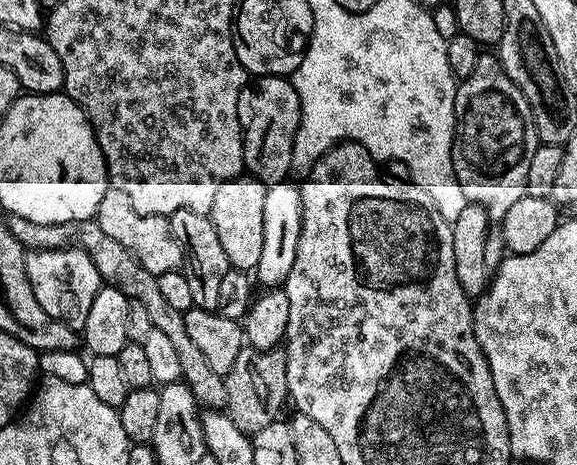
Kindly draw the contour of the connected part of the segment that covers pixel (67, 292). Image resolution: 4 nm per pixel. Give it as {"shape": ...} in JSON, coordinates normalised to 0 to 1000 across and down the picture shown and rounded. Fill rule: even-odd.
{"shape":[[[59,535],[43,542],[42,563],[59,643],[73,652],[73,669],[133,712],[144,710],[149,677],[156,677],[156,660],[163,654],[163,634],[170,634],[177,617],[170,583],[153,548],[140,535]]]}

